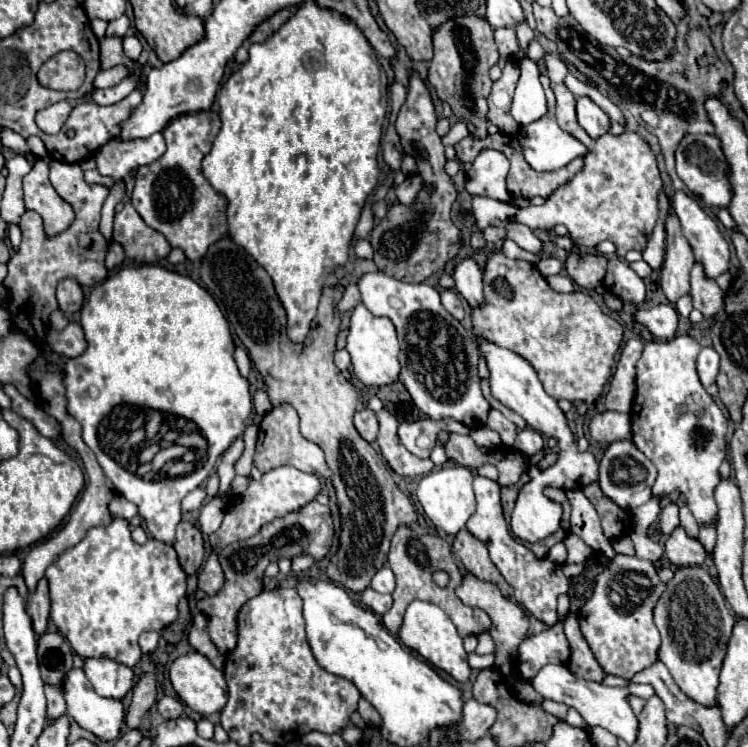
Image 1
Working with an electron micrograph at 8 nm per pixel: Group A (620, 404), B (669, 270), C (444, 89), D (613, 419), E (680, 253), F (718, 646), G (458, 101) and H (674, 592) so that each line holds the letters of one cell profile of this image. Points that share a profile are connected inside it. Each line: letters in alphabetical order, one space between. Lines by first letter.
A
B E
C G
D
F H

